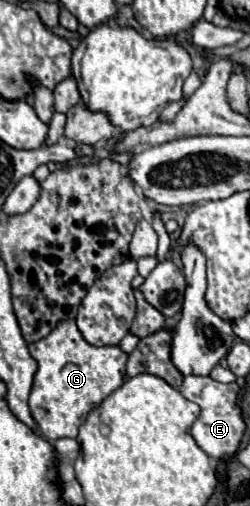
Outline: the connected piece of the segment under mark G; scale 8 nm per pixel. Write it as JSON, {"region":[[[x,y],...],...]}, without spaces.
{"region":[[[74,319],[58,323],[50,335],[30,343],[28,347],[30,355],[38,363],[28,407],[40,435],[48,441],[56,441],[60,437],[76,437],[88,413],[124,383],[128,355],[120,349],[120,345],[90,345],[82,337]]]}

